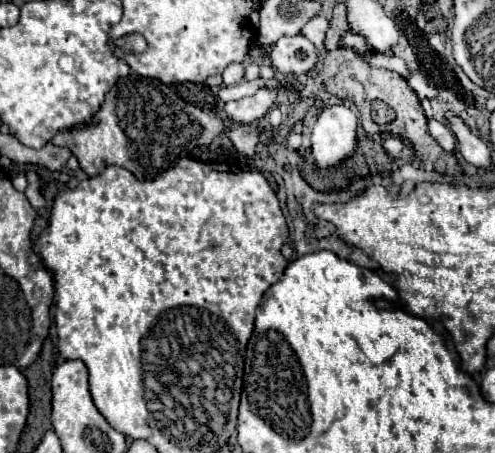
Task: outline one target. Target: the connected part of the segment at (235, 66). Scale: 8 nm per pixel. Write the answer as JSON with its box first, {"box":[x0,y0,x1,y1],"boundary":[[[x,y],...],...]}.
{"box":[222,63,244,85],"boundary":[[[230,63],[224,73],[222,73],[222,79],[224,79],[224,85],[236,85],[244,79],[244,65],[240,63]]]}

